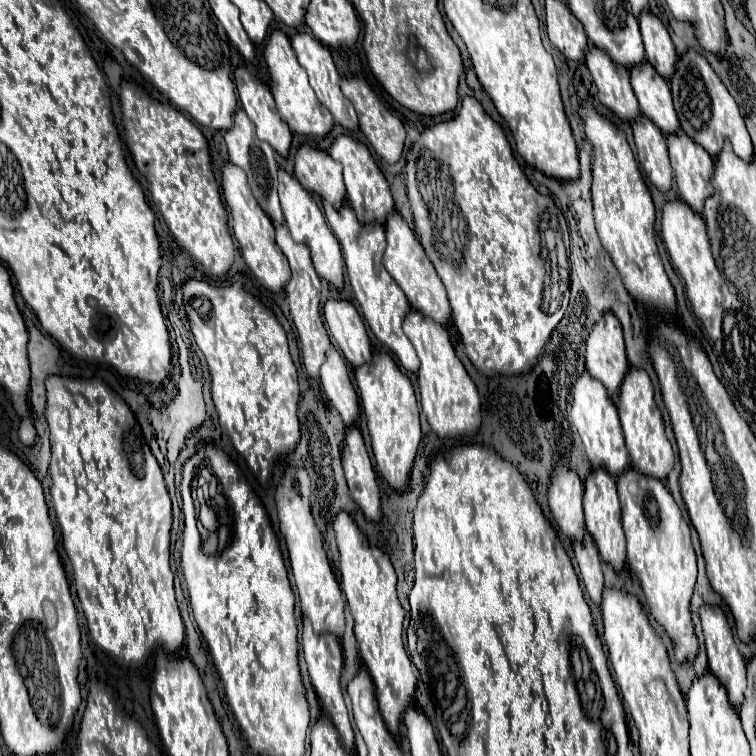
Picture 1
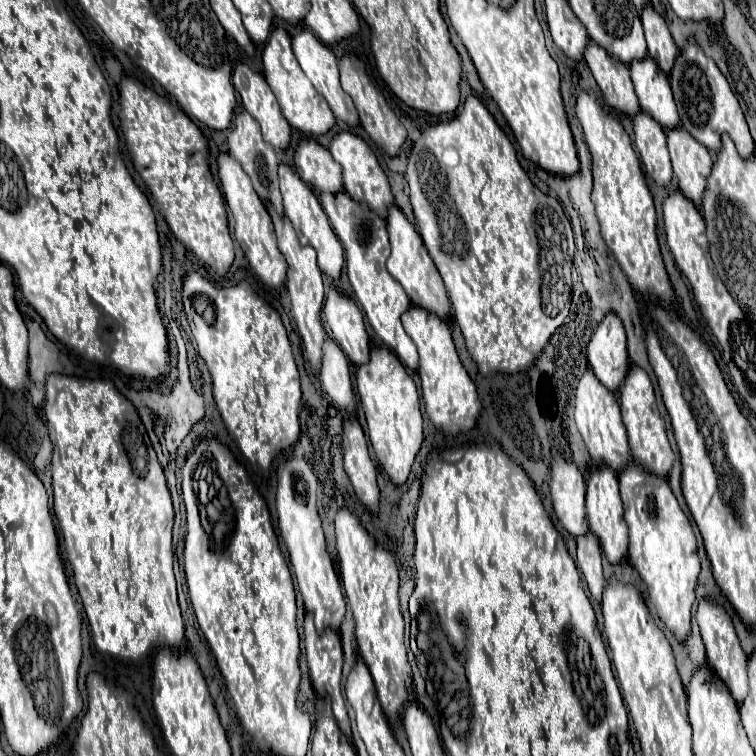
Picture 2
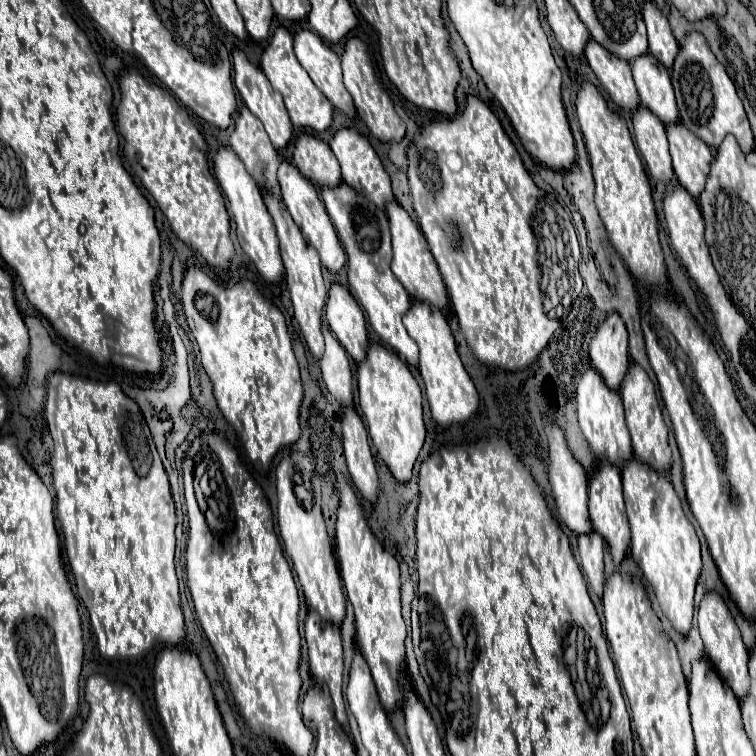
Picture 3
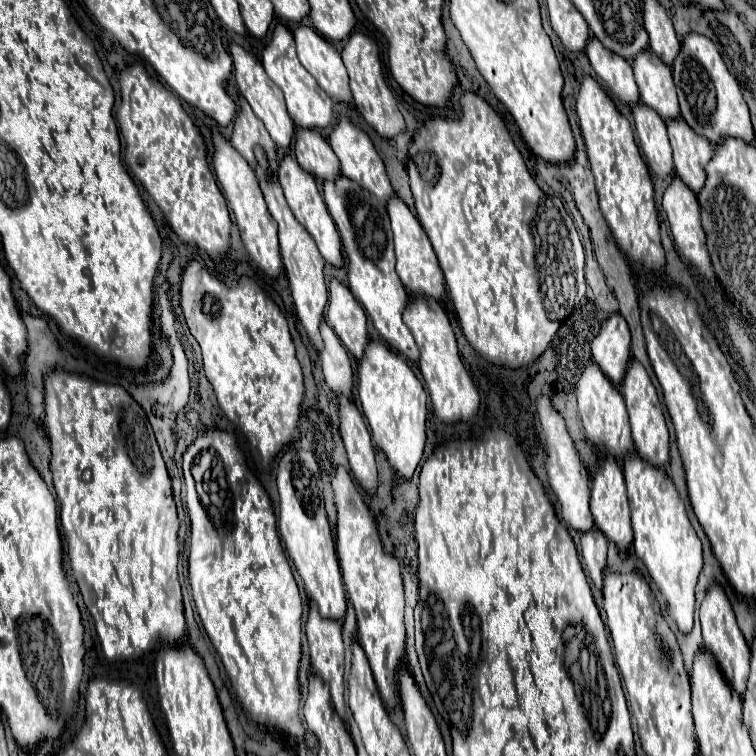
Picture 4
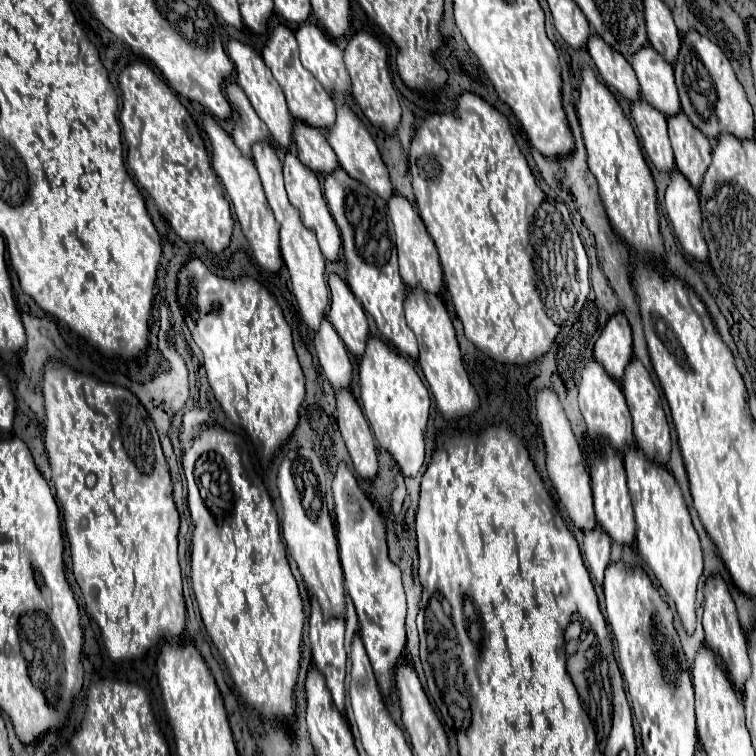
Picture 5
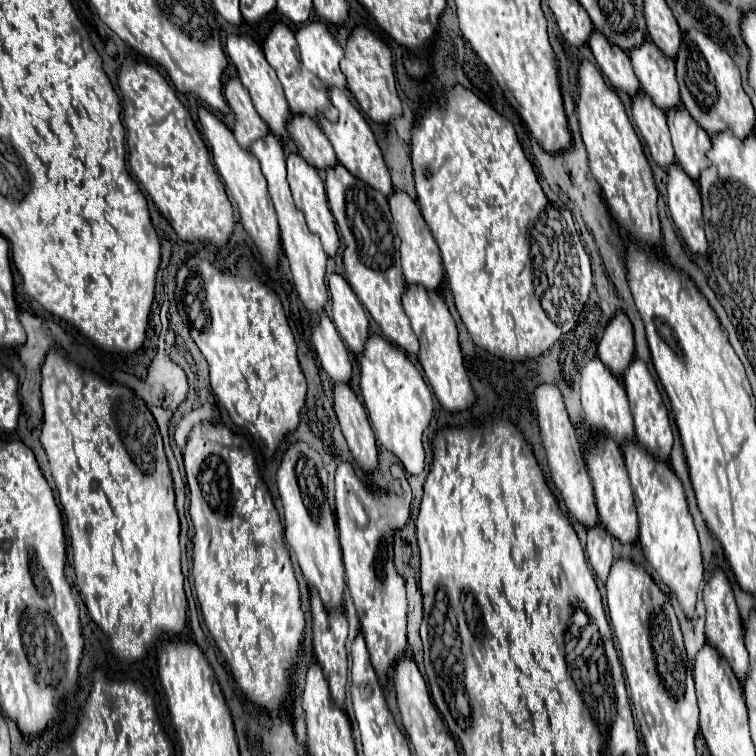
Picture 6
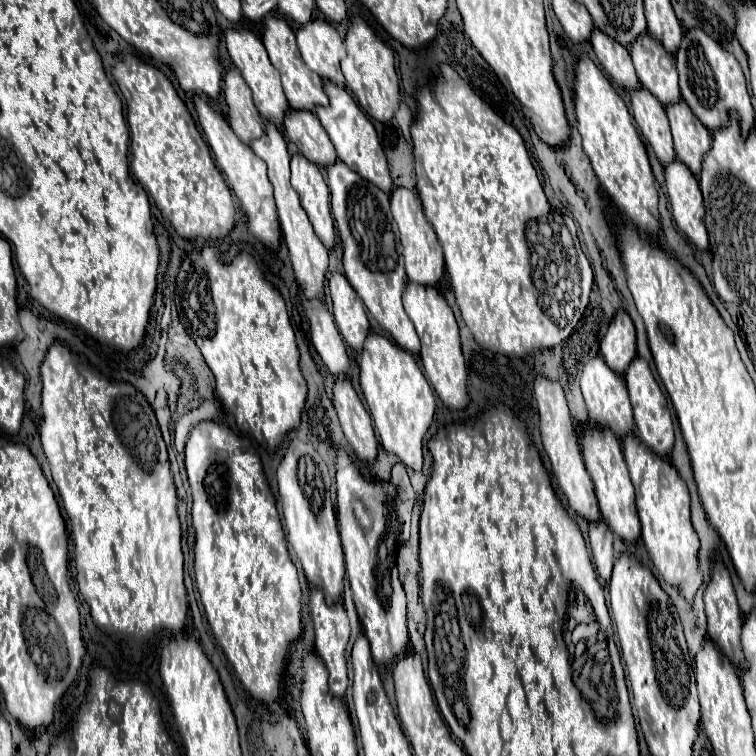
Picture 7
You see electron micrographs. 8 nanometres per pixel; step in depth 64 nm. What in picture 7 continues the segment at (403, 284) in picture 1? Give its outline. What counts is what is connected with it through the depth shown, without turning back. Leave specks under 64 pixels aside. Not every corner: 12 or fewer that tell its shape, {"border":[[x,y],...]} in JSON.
{"border":[[394,188],[408,282],[436,286],[444,258],[412,190]]}

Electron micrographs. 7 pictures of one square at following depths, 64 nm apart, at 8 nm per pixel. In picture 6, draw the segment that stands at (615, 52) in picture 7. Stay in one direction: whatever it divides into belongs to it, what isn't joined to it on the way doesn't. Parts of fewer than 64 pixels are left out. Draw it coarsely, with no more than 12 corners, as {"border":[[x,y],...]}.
{"border":[[604,34],[588,46],[600,72],[628,96],[640,92],[630,58]]}

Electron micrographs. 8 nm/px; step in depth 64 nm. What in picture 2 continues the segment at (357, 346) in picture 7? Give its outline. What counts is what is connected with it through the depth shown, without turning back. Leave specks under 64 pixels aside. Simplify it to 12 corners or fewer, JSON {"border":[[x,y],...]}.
{"border":[[332,288],[324,318],[348,360],[370,358],[364,316],[354,300]]}

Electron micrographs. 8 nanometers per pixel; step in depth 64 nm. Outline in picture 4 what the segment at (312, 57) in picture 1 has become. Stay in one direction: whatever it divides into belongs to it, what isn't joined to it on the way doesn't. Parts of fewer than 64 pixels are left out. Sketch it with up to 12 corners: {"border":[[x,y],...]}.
{"border":[[308,26],[294,30],[298,60],[332,100],[350,104],[338,50]]}

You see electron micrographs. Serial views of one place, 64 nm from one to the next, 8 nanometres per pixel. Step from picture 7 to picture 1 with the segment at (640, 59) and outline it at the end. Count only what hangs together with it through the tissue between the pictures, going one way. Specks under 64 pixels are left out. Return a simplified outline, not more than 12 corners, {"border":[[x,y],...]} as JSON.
{"border":[[642,62],[630,82],[642,116],[662,134],[680,130],[668,82]]}

